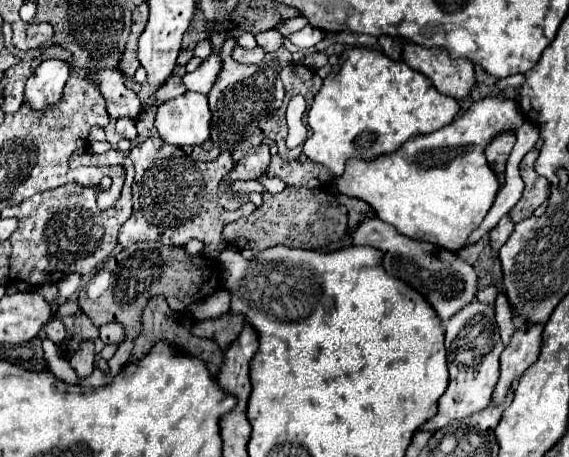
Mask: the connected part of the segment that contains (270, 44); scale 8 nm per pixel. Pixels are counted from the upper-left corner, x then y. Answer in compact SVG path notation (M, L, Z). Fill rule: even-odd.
M269 29L257 35L257 43L269 53L269 51L277 51L283 45L285 37L281 37L281 33L277 33L277 29Z

